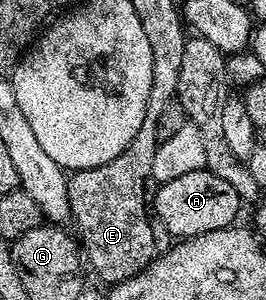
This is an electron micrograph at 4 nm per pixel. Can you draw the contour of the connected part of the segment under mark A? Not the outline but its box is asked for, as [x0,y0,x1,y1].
[150,167,242,239]

